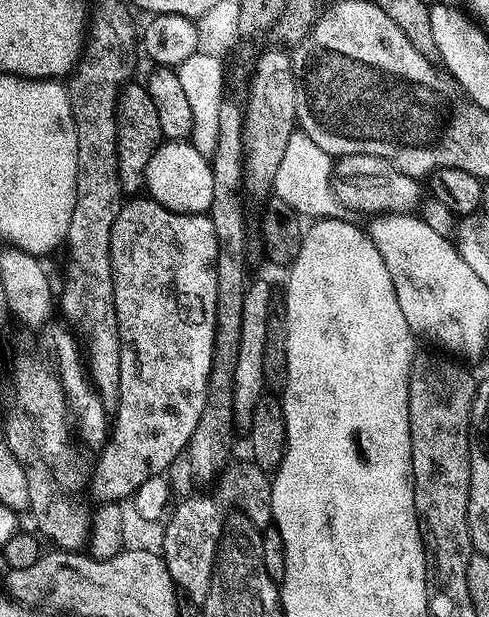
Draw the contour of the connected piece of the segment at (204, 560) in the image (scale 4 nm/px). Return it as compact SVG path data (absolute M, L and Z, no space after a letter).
M214 492L212 495L195 496L185 499L164 523L165 535L161 538L160 549L169 575L184 593L186 590L196 600L204 600L209 591L209 577L213 571L213 561L217 558L217 541L221 538L228 508L225 498Z

